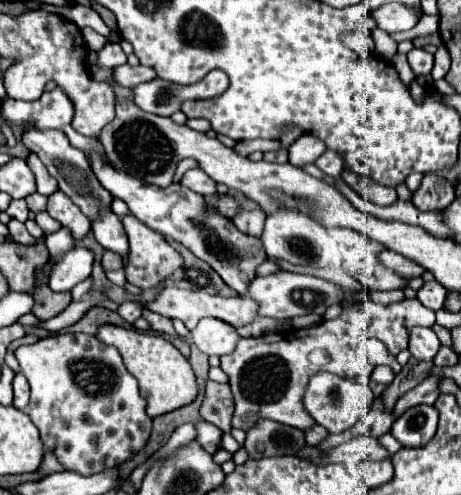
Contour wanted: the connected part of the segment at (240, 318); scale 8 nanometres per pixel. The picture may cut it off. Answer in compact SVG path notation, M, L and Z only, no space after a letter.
M164 288L154 304L148 304L148 308L152 308L154 312L158 312L160 316L166 318L178 318L186 324L188 330L192 330L200 318L218 318L222 322L228 322L230 326L244 326L248 324L252 318L256 318L258 314L254 314L254 302L250 302L248 298L242 296L234 296L234 298L222 298L222 296L210 296L204 292L190 292L190 290L180 290L180 288Z

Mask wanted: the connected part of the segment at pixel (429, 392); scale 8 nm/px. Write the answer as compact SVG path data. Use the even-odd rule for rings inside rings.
M428 376L426 380L422 380L416 388L408 390L394 406L394 414L400 416L402 412L406 412L408 408L412 406L418 406L418 404L434 404L440 396L440 390L438 390L438 382L440 378L438 376Z

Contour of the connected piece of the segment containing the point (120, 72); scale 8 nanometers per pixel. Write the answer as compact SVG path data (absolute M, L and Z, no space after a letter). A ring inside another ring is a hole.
M124 64L124 66L114 68L114 78L116 78L118 84L132 88L132 86L138 86L140 82L150 82L152 78L156 78L156 72L148 66Z

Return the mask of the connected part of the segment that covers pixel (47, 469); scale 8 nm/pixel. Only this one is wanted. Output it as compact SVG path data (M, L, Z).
M46 450L46 454L44 454L44 460L42 460L42 466L40 466L40 474L42 476L48 476L48 474L54 474L54 472L60 472L62 470L62 464L60 462L56 462L56 458Z

